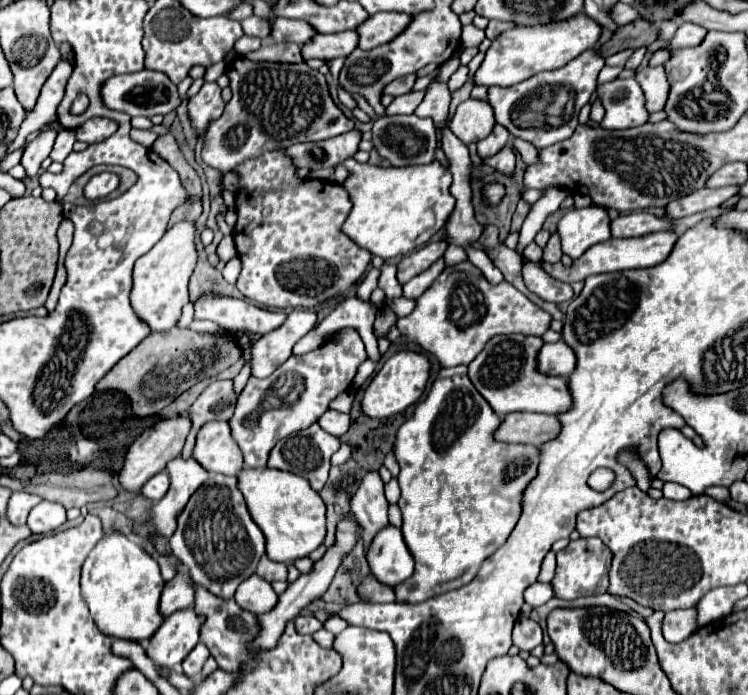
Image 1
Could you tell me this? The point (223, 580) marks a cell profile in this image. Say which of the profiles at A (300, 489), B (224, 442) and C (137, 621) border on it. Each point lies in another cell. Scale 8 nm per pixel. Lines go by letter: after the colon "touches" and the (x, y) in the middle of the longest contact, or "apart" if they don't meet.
A: touches (250, 515)
B: touches (223, 474)
C: apart

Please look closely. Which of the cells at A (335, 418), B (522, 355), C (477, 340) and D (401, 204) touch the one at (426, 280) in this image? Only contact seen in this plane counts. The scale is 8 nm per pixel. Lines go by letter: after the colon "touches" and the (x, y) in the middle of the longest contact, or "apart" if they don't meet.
A: apart
B: apart
C: touches (431, 284)
D: apart

